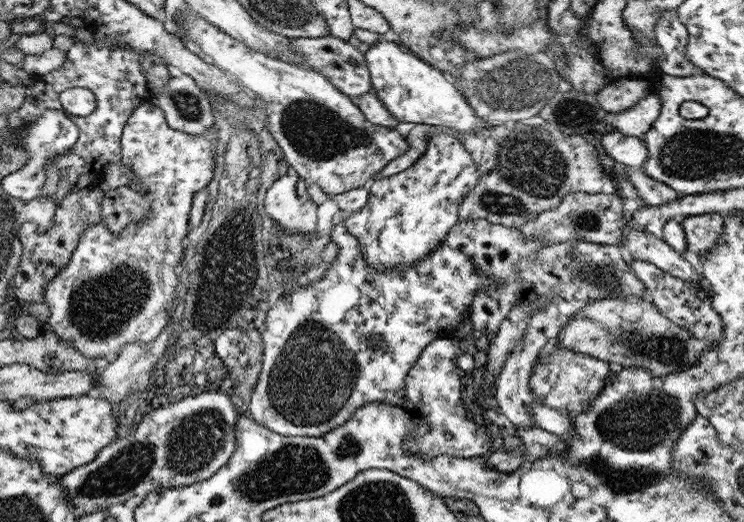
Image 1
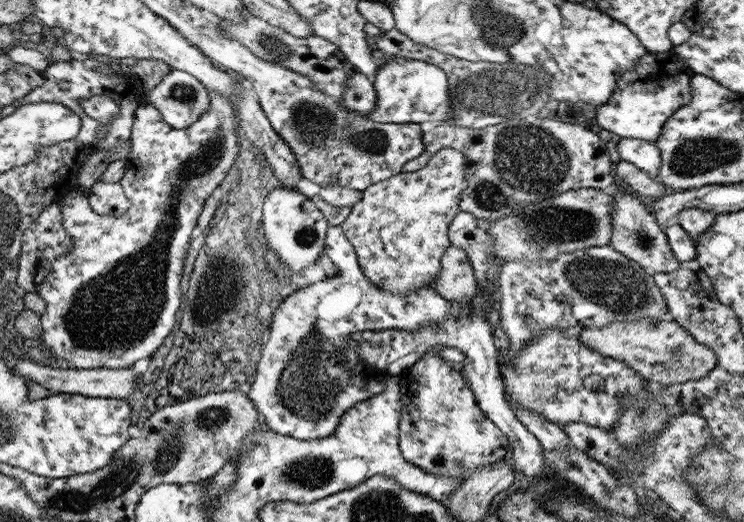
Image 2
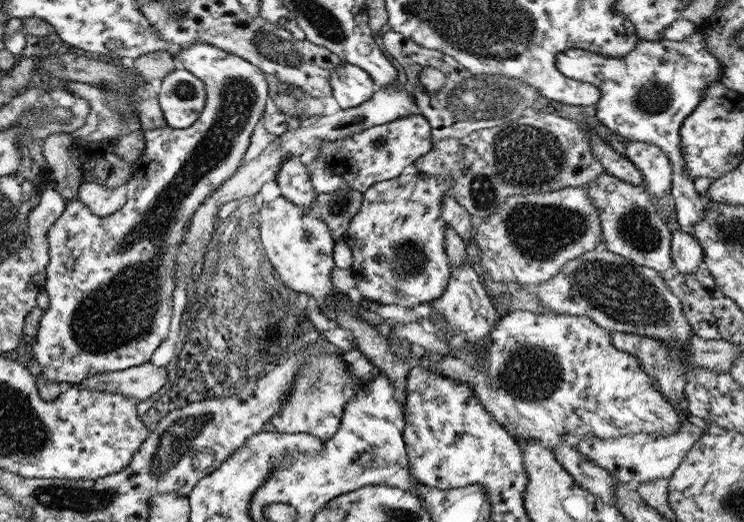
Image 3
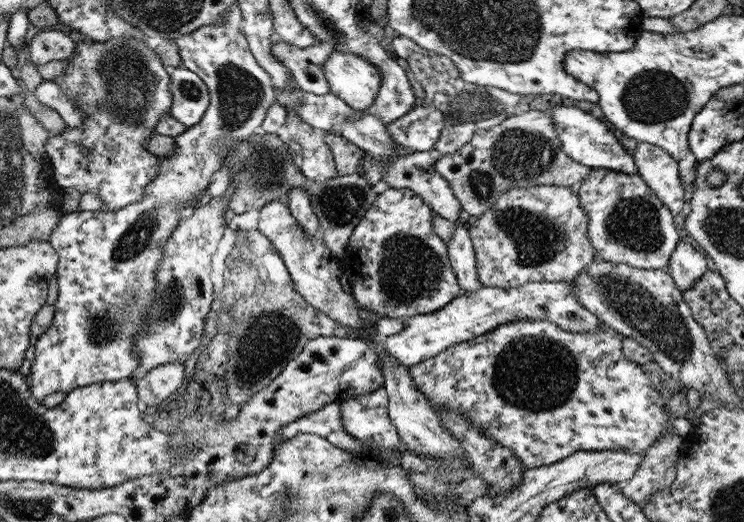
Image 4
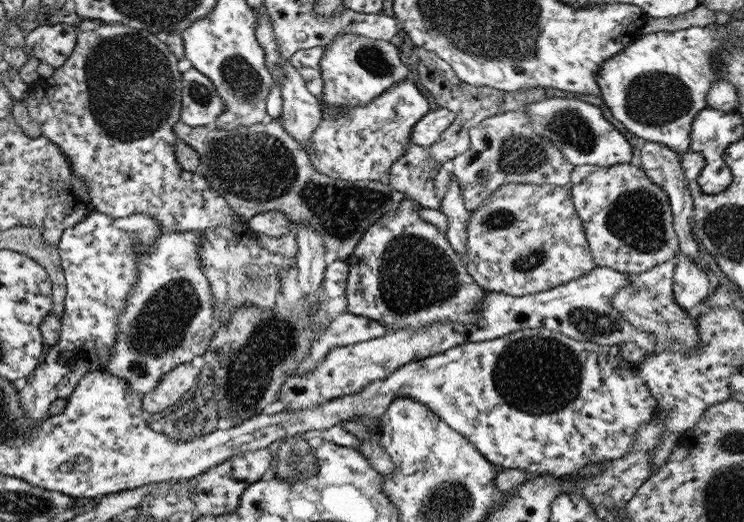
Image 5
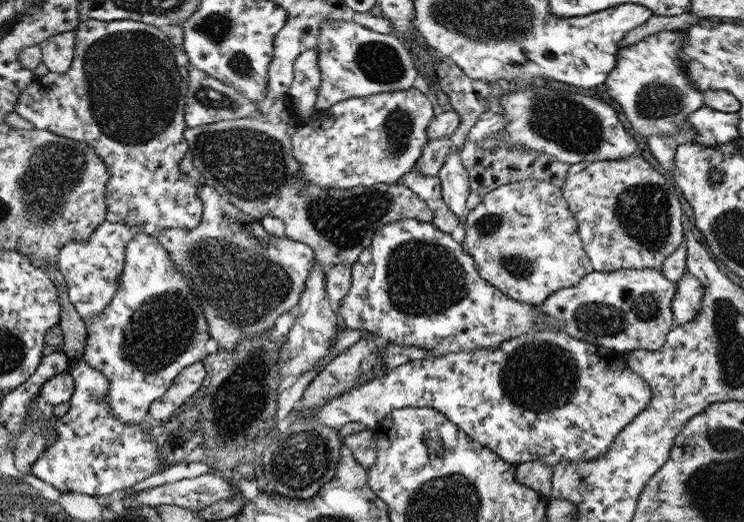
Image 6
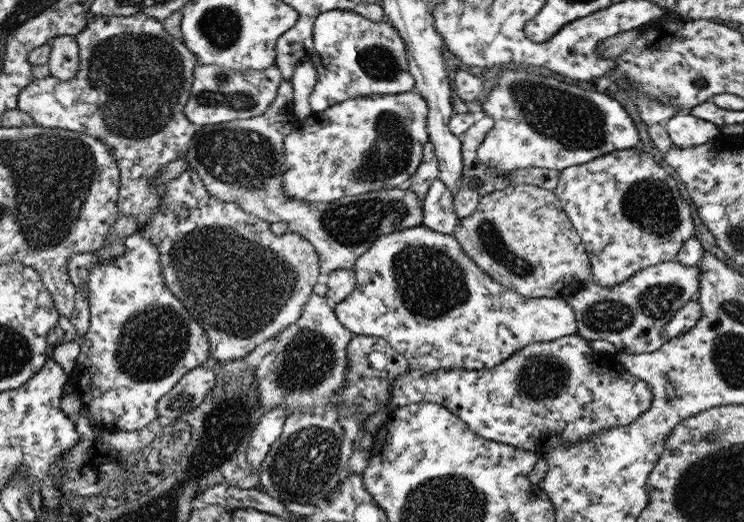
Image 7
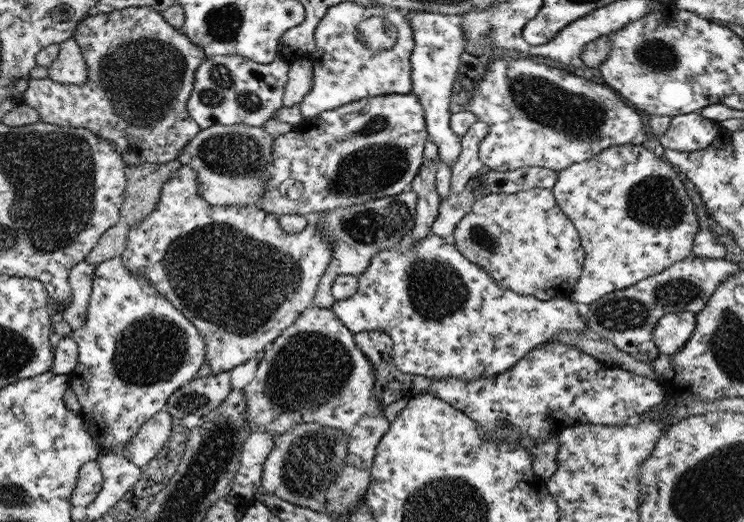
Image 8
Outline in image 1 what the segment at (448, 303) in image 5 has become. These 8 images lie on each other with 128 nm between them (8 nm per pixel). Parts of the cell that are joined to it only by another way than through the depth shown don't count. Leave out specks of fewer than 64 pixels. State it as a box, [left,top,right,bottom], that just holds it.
[340,130,477,270]

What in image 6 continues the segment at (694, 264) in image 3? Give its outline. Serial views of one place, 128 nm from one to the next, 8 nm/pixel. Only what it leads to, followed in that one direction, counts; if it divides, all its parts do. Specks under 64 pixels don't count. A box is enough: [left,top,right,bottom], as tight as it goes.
[670,270,703,326]

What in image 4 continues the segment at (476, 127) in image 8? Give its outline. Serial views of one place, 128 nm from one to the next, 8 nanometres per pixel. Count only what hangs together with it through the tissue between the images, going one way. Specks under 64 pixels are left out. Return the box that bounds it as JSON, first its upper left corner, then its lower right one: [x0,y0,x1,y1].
[434,110,589,216]

